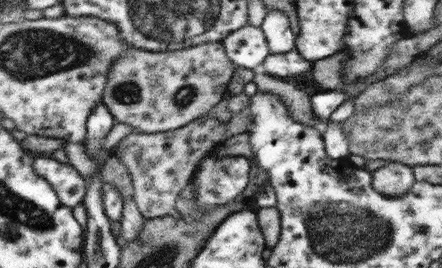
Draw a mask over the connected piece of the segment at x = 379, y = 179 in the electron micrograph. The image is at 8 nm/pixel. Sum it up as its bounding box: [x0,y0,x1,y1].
[371,162,416,198]

